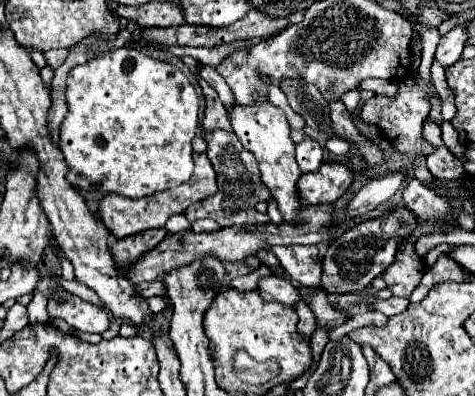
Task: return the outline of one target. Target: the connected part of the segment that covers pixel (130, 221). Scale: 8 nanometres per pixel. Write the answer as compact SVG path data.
M194 154L194 164L196 164L196 168L194 168L192 180L188 180L182 186L176 186L176 188L172 188L168 192L156 192L152 196L138 198L138 200L124 198L120 194L108 194L106 198L102 198L100 210L98 210L102 222L110 228L110 232L116 238L126 238L126 236L136 234L136 232L142 232L142 230L162 228L170 216L182 214L190 204L216 194L216 190L218 190L216 188L216 172L214 172L210 160L206 158L206 154Z

